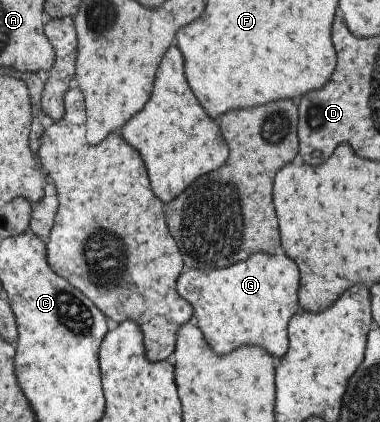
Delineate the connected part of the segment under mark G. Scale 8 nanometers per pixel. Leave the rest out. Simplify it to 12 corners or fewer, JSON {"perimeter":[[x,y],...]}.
{"perimeter":[[254,253],[188,268],[176,293],[218,355],[286,351],[298,271]]}

